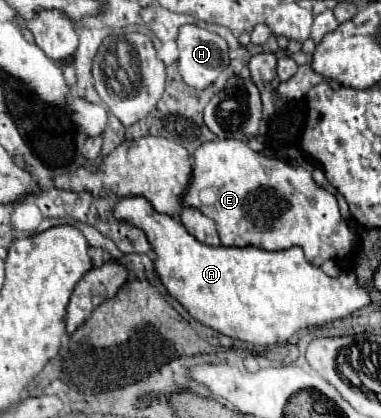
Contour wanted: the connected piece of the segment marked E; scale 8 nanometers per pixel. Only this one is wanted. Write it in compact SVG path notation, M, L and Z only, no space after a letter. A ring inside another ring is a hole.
M213 140L205 142L195 150L193 172L185 194L181 196L185 206L193 206L209 216L217 224L217 232L223 246L255 246L263 250L285 250L289 246L301 246L305 258L315 266L321 266L325 260L335 260L341 270L351 268L349 260L355 252L355 232L341 218L339 206L333 194L319 188L311 172L301 166L289 166L281 160L267 158L255 150L251 150L241 140Z

